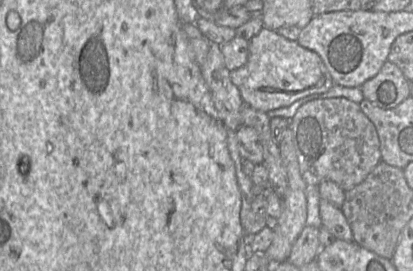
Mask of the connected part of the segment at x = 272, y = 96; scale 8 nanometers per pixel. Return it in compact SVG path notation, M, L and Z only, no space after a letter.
M265 27L250 40L247 63L231 71L230 77L239 89L244 103L262 112L288 107L306 96L327 92L335 85L316 52Z

